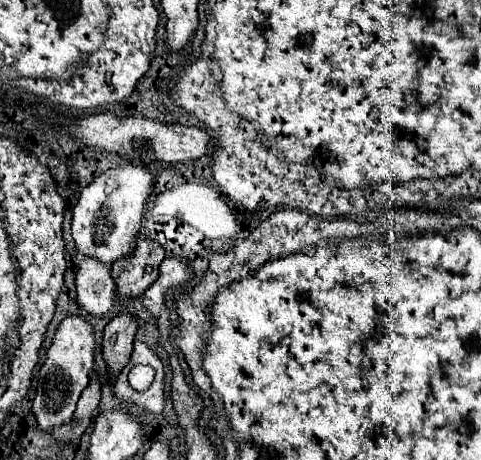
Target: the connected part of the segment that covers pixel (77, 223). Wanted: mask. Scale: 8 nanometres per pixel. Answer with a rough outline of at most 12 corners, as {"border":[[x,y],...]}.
{"border":[[146,160],[82,190],[72,238],[106,264],[132,252],[152,194]]}

